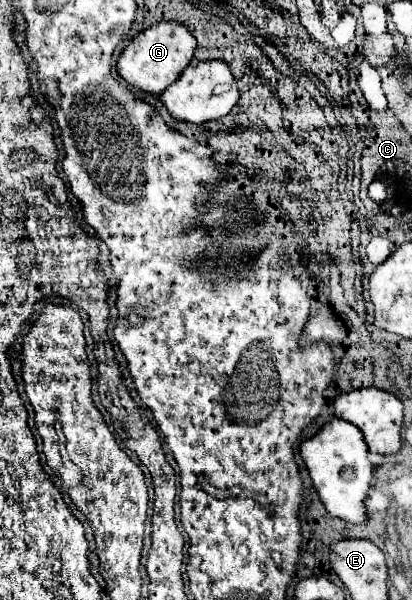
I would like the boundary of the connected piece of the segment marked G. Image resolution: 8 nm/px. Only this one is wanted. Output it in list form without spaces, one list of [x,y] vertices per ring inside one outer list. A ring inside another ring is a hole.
[[[159,22],[133,36],[131,44],[121,52],[117,60],[117,72],[127,84],[135,86],[137,90],[159,96],[189,66],[189,62],[193,60],[195,46],[197,42],[185,26],[177,22]]]

